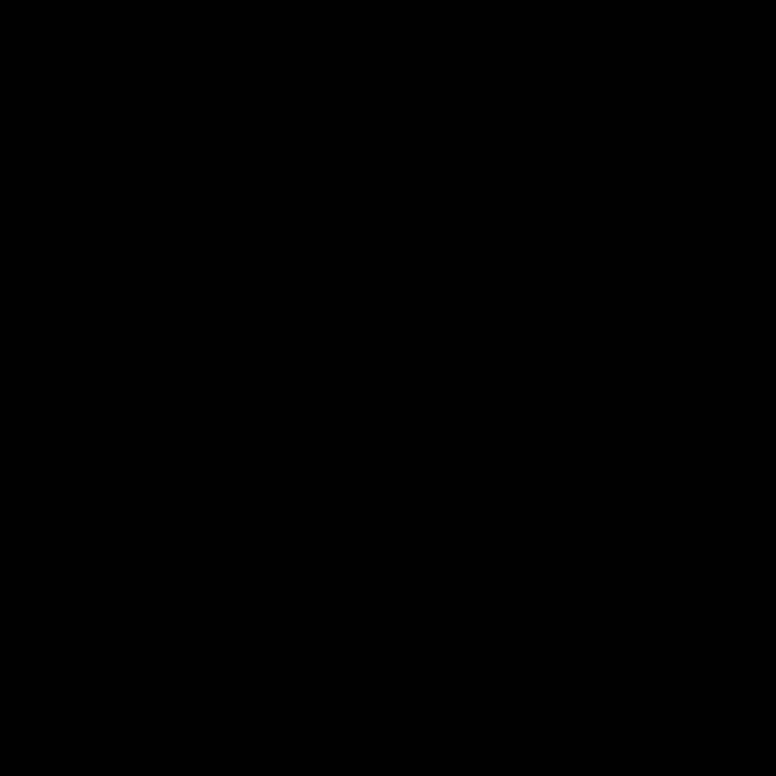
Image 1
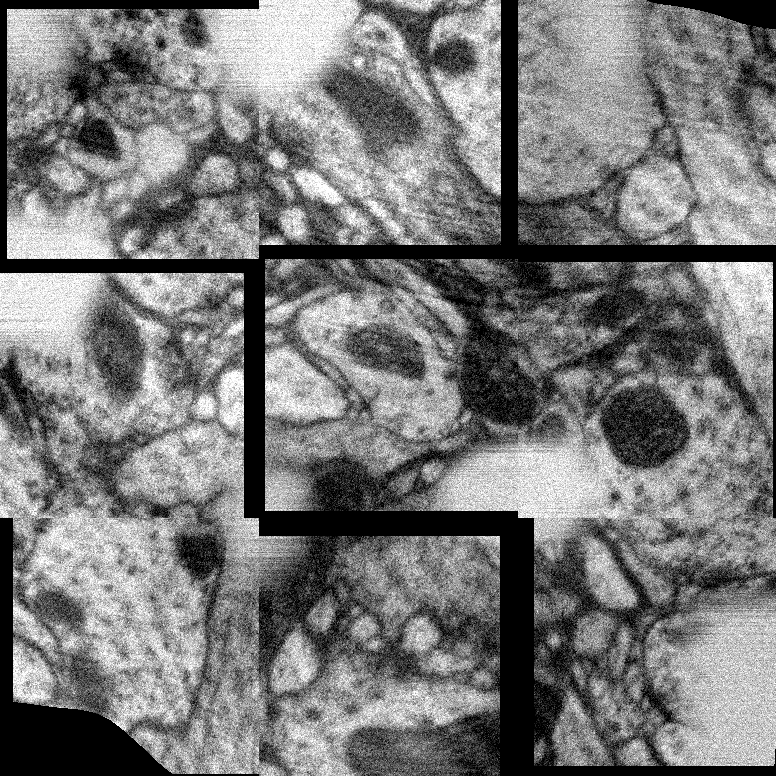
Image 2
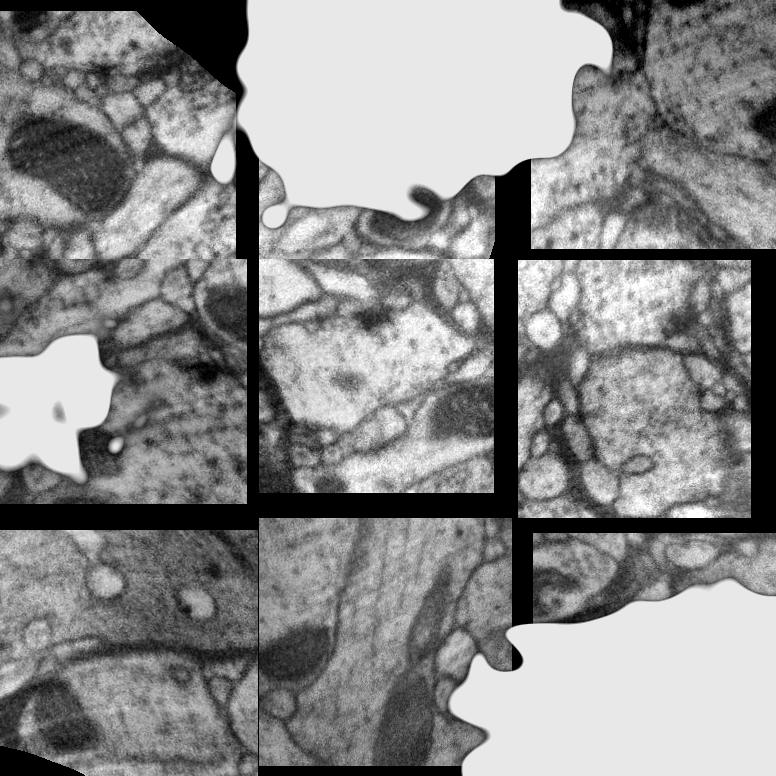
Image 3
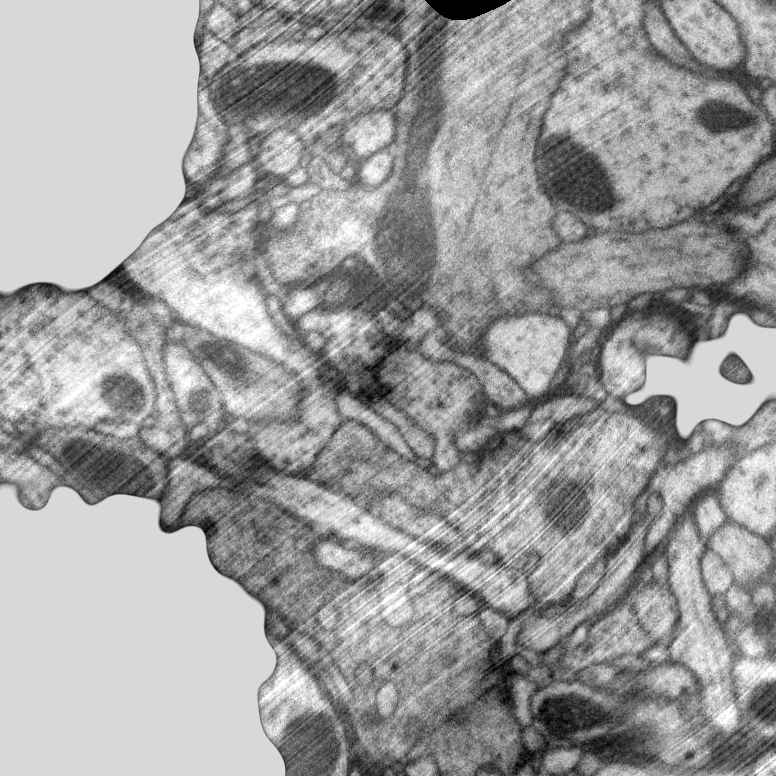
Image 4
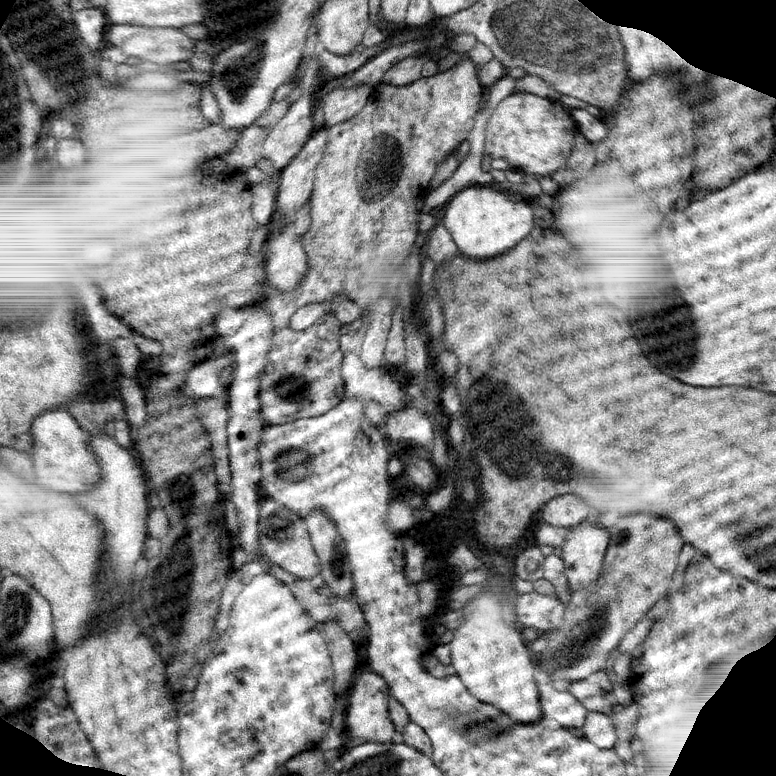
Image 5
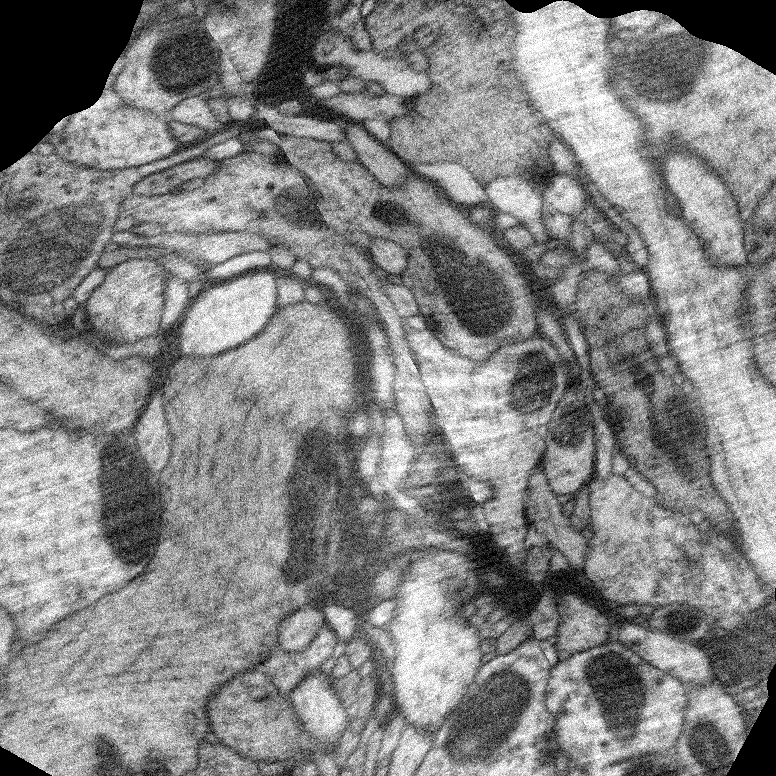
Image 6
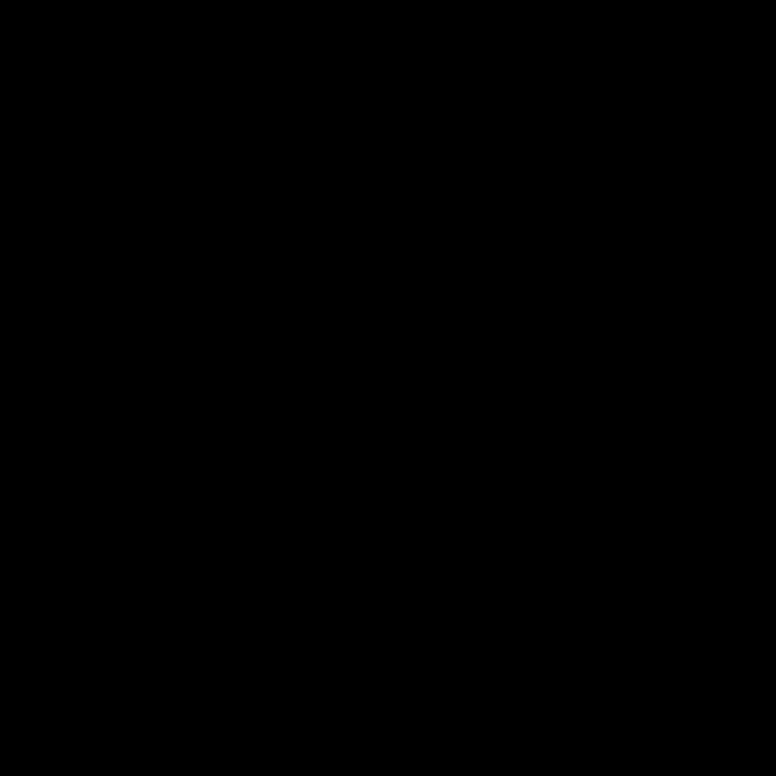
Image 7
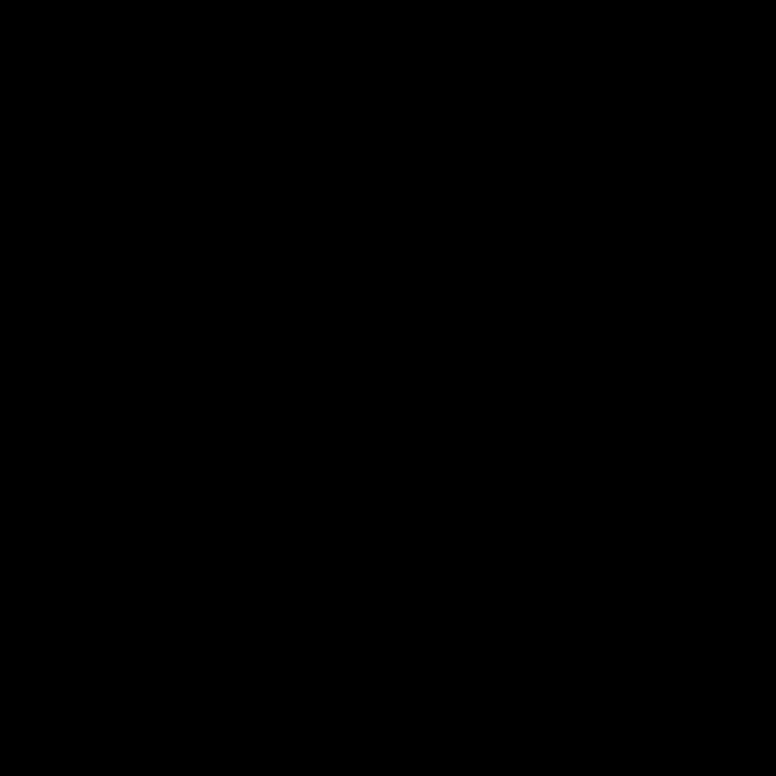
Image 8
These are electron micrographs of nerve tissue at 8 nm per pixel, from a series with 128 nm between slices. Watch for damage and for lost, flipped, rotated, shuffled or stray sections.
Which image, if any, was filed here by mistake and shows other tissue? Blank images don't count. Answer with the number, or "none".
none

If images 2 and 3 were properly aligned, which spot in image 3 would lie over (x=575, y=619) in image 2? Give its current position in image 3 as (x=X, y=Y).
(x=124, y=267)

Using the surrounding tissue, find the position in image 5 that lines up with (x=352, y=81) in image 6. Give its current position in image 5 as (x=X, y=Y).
(x=253, y=129)

